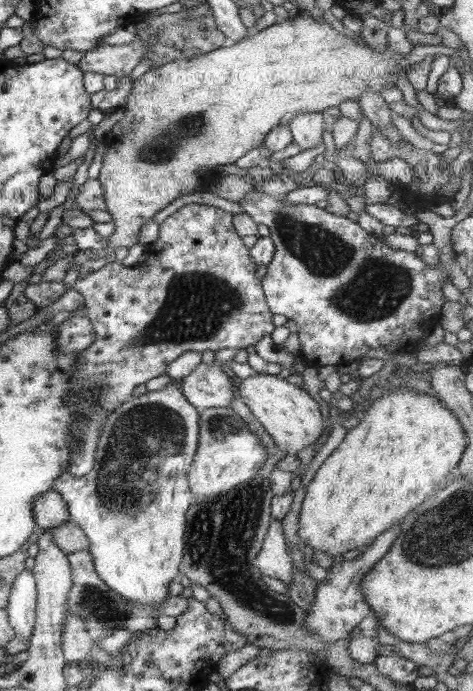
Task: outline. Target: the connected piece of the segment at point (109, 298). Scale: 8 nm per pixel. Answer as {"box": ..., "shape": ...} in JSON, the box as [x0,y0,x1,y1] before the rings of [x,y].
{"box":[67,203,275,478],"shape":[[[189,203],[159,224],[158,240],[156,244],[149,245],[148,254],[154,254],[158,266],[162,268],[133,268],[134,272],[129,274],[132,280],[120,280],[119,261],[101,262],[72,286],[72,290],[82,294],[87,316],[96,332],[92,346],[77,356],[78,366],[69,385],[69,394],[81,392],[75,404],[77,412],[73,412],[79,414],[79,421],[69,426],[70,456],[67,468],[70,474],[78,478],[93,469],[98,438],[108,415],[132,397],[136,386],[166,375],[168,365],[183,352],[246,349],[255,346],[275,329],[261,280],[254,273],[257,264],[236,232],[232,213],[206,204]]]}

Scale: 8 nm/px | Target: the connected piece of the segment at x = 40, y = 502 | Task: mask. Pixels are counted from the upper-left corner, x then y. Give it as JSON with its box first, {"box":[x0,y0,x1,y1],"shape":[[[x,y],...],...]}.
{"box":[32,489,70,529],"shape":[[[54,489],[47,490],[33,500],[32,512],[36,524],[44,529],[70,521],[67,504]]]}

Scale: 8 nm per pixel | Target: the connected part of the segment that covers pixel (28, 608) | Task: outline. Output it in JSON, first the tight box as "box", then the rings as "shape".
{"box":[5,568,37,641],"shape":[[[25,568],[21,573],[22,574],[20,574],[20,576],[14,580],[14,584],[12,584],[8,604],[5,608],[9,618],[9,623],[15,630],[15,633],[17,634],[15,638],[18,641],[31,638],[35,627],[37,603],[37,587],[36,580],[32,574],[33,572]]]}

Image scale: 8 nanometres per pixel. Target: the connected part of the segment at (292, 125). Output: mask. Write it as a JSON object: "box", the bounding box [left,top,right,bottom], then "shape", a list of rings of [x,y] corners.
{"box":[287,113,326,152],"shape":[[[322,113],[302,114],[287,124],[293,136],[293,142],[300,146],[302,152],[323,142],[322,132],[326,129],[325,117]]]}

